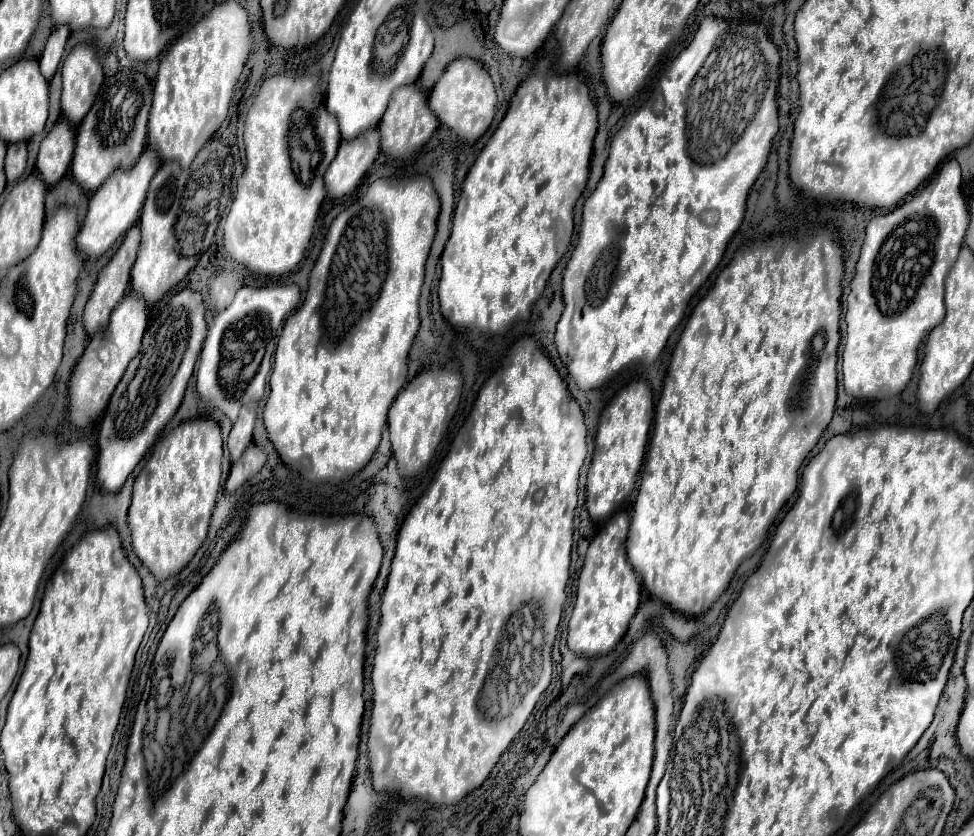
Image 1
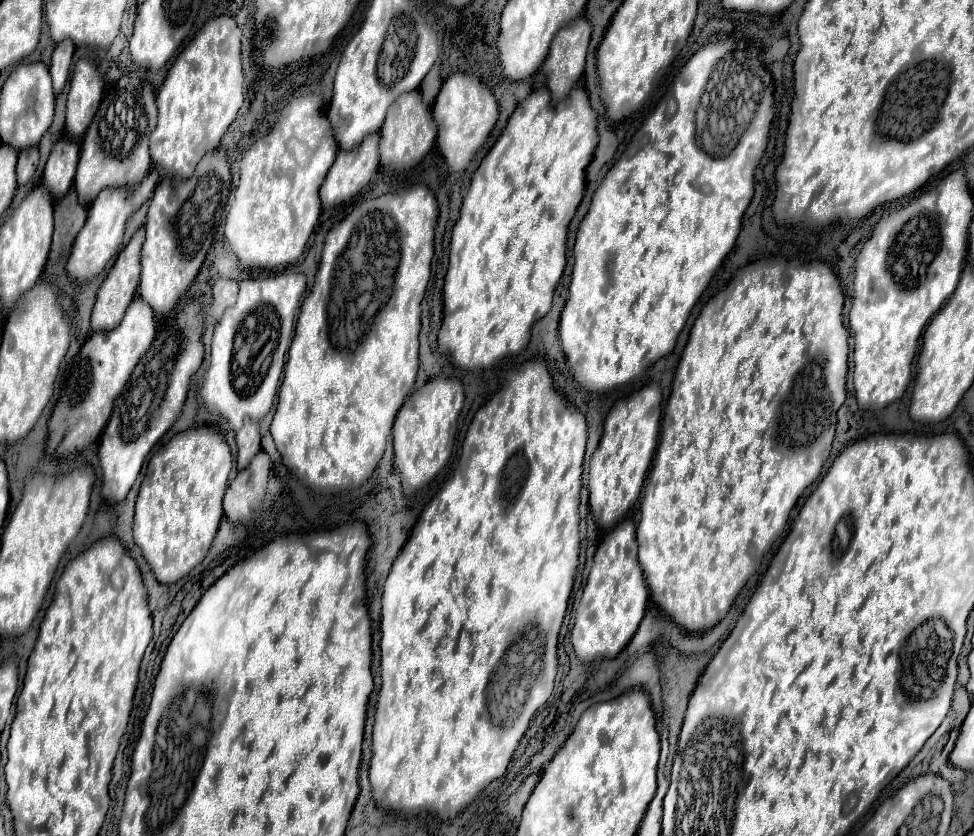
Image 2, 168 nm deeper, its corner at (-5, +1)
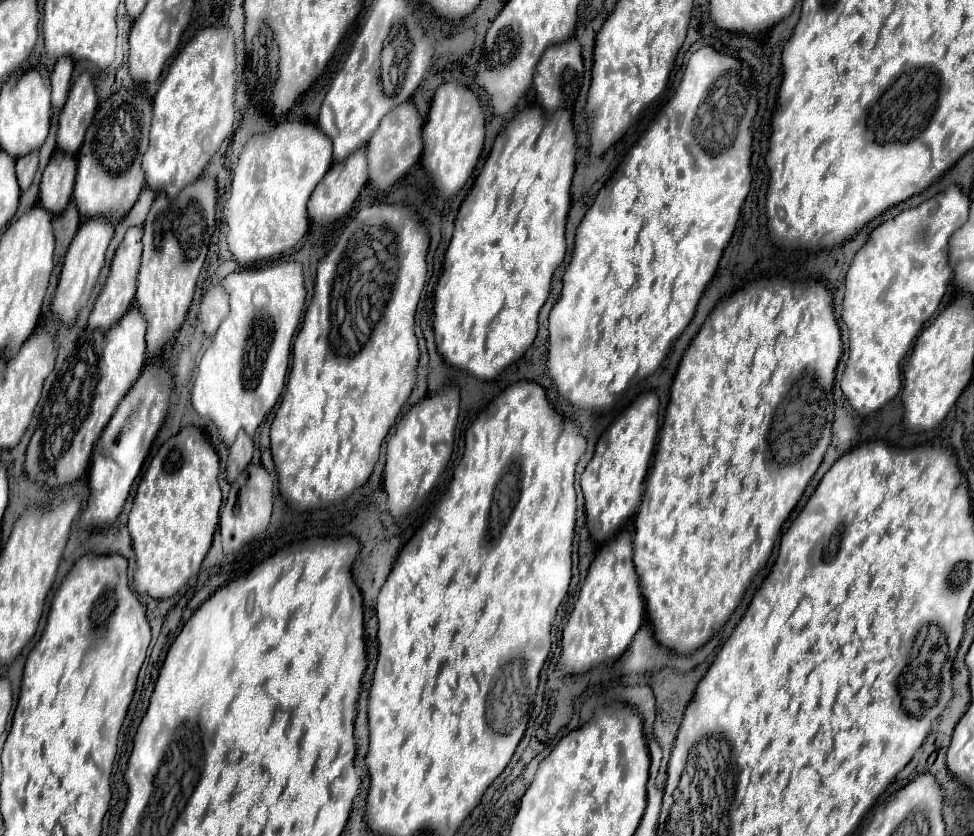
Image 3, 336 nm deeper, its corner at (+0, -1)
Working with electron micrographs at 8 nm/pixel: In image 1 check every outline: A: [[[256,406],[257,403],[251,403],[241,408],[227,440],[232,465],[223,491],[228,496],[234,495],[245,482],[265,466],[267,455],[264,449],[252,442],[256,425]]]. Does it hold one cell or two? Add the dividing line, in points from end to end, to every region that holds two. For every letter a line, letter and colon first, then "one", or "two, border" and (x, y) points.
A: two, border (252, 442), (237, 460), (232, 463)

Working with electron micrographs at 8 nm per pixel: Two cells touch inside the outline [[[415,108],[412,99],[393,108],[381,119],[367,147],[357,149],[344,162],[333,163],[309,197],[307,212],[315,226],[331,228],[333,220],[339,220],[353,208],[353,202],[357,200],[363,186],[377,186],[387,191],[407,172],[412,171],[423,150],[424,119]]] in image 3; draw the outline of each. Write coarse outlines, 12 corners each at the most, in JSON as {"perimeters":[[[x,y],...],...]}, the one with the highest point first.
{"perimeters":[[[412,99],[366,147],[367,186],[387,191],[417,164],[424,119]],[[366,147],[333,163],[314,188],[307,212],[331,228],[367,188]]]}

